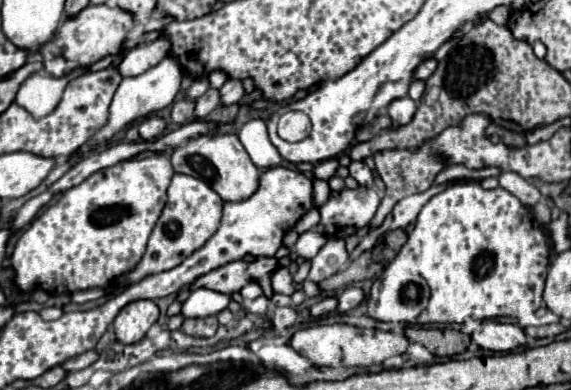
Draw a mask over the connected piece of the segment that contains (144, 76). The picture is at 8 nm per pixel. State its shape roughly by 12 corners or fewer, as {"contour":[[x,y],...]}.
{"contour":[[172,56],[120,82],[92,150],[170,106],[182,70]]}

